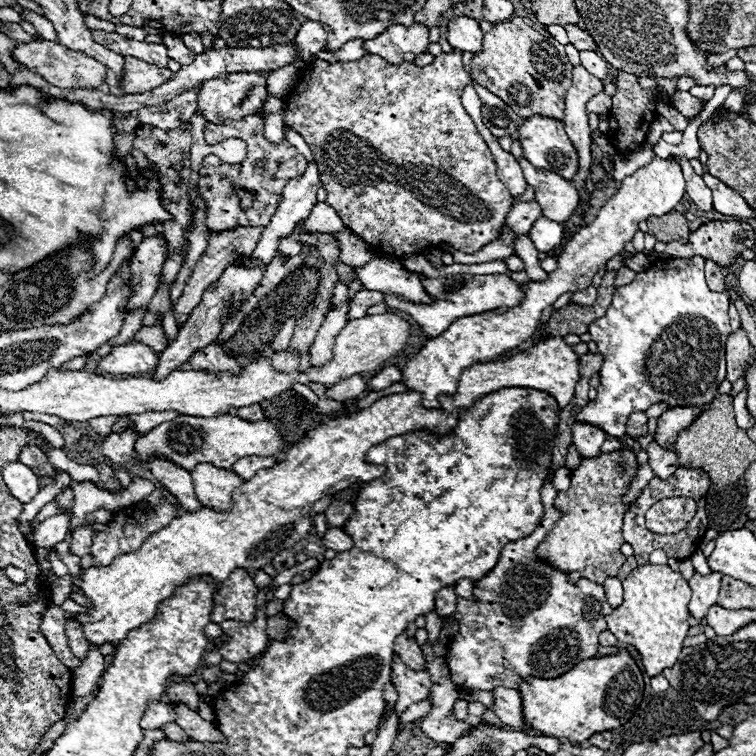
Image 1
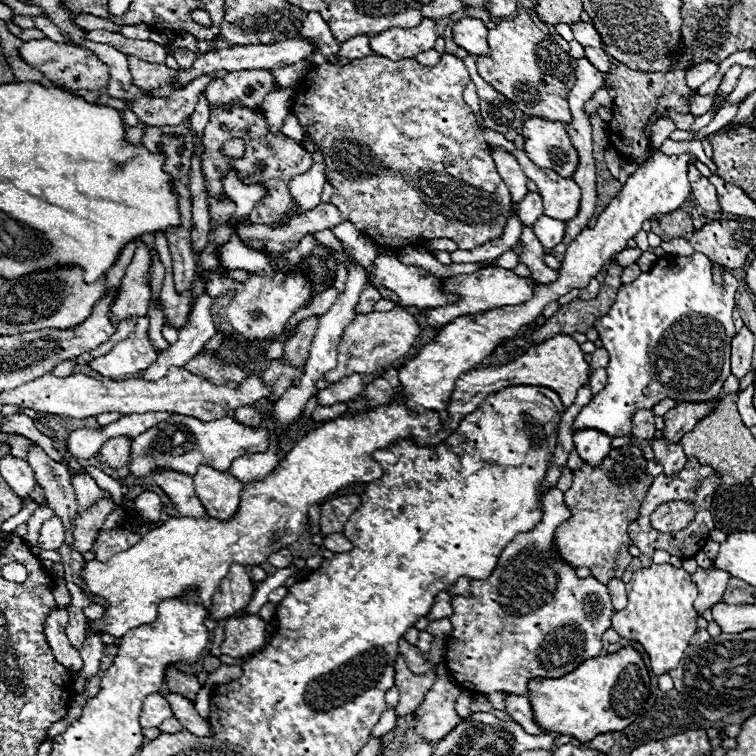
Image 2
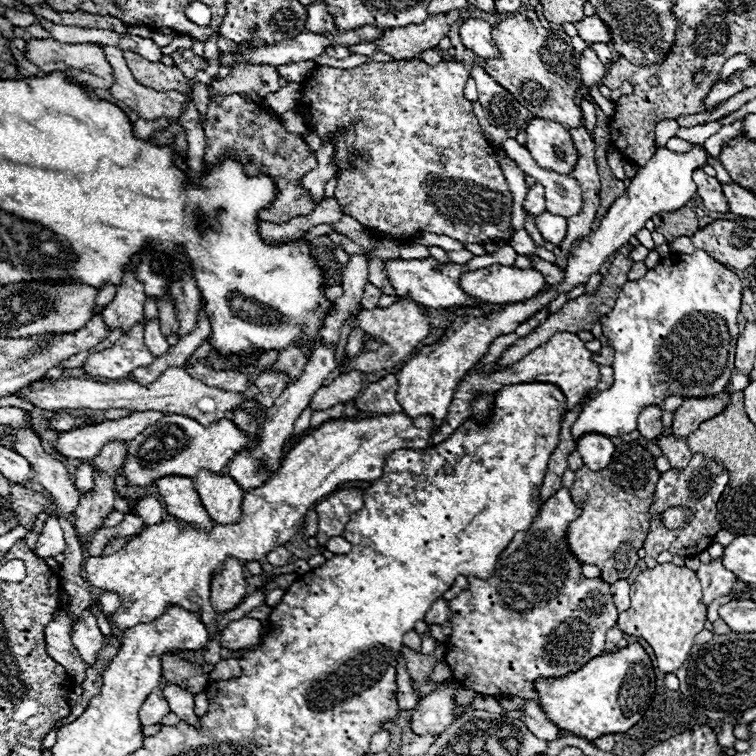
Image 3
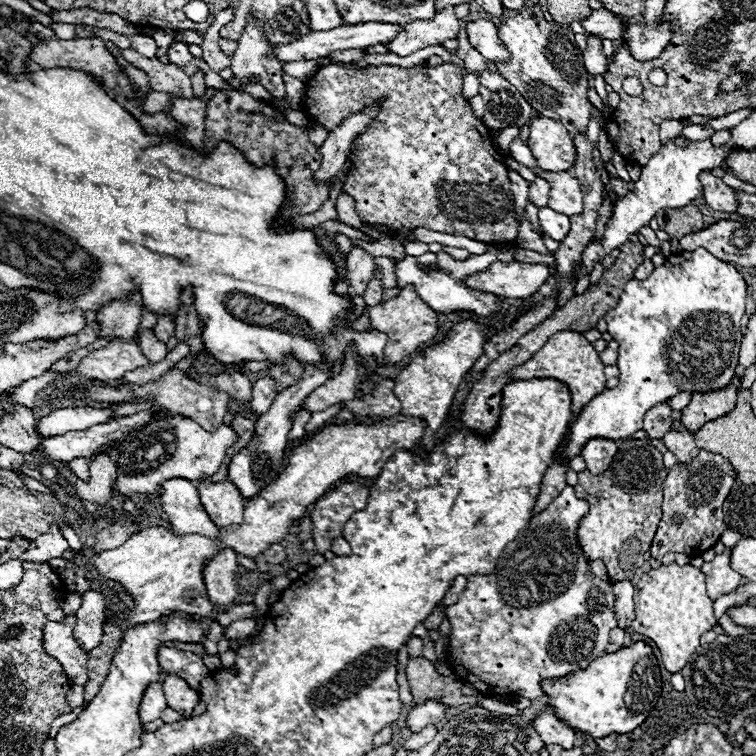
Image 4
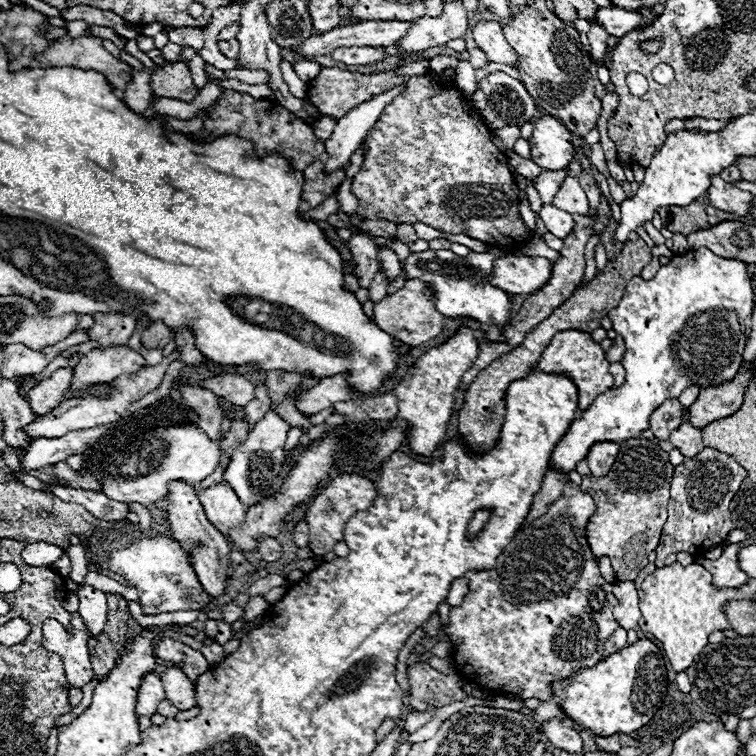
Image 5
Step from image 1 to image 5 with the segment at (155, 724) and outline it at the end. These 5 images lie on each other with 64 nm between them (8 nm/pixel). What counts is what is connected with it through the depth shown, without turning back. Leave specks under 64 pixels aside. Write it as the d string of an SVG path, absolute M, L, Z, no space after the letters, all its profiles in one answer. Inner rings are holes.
M150 674L142 680L142 688L138 690L138 704L136 714L138 716L154 716L158 704L164 700L164 688L162 680L156 674Z

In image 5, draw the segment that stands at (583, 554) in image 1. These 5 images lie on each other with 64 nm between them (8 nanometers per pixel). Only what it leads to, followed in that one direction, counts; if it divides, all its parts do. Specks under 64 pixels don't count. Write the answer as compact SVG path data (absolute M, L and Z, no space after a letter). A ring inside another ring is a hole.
M634 438L634 440L620 442L618 458L616 458L612 470L604 478L582 476L580 490L590 494L596 504L596 512L586 524L586 540L596 558L600 558L600 556L610 558L616 580L634 580L638 576L638 572L648 564L648 554L656 550L658 536L662 534L662 524L666 522L666 504L670 500L668 486L670 486L672 472L674 472L674 466L668 462L668 452L660 450L660 446L654 444L652 440Z

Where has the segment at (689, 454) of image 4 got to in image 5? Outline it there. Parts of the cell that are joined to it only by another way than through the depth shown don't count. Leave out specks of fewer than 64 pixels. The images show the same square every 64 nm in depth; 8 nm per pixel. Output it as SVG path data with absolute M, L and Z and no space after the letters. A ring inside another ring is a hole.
M682 422L680 428L670 434L668 440L684 454L684 458L694 458L704 448L704 444L700 444L700 428L692 428L690 422Z

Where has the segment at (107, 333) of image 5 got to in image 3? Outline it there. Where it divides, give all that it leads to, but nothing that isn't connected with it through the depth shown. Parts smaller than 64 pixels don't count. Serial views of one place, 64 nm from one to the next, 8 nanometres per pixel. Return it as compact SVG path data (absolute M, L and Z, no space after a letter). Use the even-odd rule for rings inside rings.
M134 254L132 262L126 268L126 274L122 278L122 284L118 286L116 298L104 306L104 320L110 330L122 328L130 330L138 320L144 320L144 302L146 302L146 292L144 284L136 280L136 266L140 262L140 256Z

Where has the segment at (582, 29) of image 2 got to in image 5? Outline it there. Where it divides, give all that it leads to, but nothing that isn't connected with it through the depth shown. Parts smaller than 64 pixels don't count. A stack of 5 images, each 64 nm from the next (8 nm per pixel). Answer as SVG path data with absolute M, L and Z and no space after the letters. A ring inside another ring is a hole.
M608 6L608 8L598 8L594 18L590 18L590 24L592 22L604 24L604 28L610 36L622 38L632 28L638 28L640 24L648 24L652 20L652 16L656 16L656 14L648 12L648 10L644 10L642 14L636 14L636 12L626 12L626 10Z

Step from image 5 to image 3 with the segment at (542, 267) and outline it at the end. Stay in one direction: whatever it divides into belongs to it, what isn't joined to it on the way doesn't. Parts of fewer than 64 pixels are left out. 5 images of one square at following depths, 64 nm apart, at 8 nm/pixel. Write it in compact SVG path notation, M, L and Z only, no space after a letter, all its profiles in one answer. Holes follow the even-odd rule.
M494 264L490 268L466 272L458 280L460 288L482 304L518 304L530 300L544 288L544 278L536 270Z

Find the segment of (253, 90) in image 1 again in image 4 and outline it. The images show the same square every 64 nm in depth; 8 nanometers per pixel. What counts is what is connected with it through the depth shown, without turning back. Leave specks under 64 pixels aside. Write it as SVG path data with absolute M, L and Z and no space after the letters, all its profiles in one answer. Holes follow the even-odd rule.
M250 20L242 40L238 40L238 52L232 56L234 76L226 80L230 90L238 90L240 84L262 84L274 98L284 98L282 64L272 58L272 48L262 36L262 24Z

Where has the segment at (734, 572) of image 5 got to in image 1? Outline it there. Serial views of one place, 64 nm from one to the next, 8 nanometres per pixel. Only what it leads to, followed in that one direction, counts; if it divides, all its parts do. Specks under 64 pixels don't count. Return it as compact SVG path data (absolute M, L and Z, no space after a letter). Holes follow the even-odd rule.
M712 572L708 576L694 574L688 580L688 586L692 590L688 610L690 610L690 616L694 620L704 622L704 616L706 616L708 608L712 604L716 604L716 598L718 598L718 592L720 592L720 580L722 580L722 574L718 574L718 572Z

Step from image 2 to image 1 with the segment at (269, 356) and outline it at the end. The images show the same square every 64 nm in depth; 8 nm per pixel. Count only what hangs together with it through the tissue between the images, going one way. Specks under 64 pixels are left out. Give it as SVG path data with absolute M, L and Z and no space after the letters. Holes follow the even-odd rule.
M304 308L304 310L302 310L300 314L296 314L294 318L288 318L288 320L280 326L280 330L278 330L276 338L274 338L274 350L282 350L282 348L288 346L288 342L290 342L290 338L292 338L292 332L294 332L296 318L302 318L302 314L304 314L306 310L308 310L308 308Z

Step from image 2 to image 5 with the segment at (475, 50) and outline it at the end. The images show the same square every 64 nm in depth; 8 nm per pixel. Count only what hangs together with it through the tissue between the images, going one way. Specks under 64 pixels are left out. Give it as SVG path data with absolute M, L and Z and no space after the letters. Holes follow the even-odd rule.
M480 20L478 24L472 26L472 38L476 46L488 56L490 62L500 62L500 64L516 62L516 52L510 48L510 44L506 44L502 26L498 22Z

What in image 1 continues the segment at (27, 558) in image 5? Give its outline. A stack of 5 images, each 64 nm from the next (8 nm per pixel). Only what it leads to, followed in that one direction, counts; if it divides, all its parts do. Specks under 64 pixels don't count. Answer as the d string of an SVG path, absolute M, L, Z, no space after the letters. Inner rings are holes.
M56 514L44 522L40 522L36 528L34 528L34 546L40 546L40 548L52 548L56 546L58 542L62 542L68 534L68 526L70 526L70 518L68 514Z

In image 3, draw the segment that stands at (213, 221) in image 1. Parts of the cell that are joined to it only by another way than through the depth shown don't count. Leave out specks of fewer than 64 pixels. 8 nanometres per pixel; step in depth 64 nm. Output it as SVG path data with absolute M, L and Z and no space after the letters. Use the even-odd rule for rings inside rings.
M228 96L228 98L212 98L204 122L206 136L206 168L222 162L224 158L234 158L244 166L246 176L266 174L272 178L278 194L268 208L258 212L258 220L282 224L294 216L306 216L314 210L314 202L308 194L298 188L298 178L310 172L316 164L316 154L308 148L308 144L290 132L284 130L280 120L274 120L270 112L262 104L246 102L244 96Z

